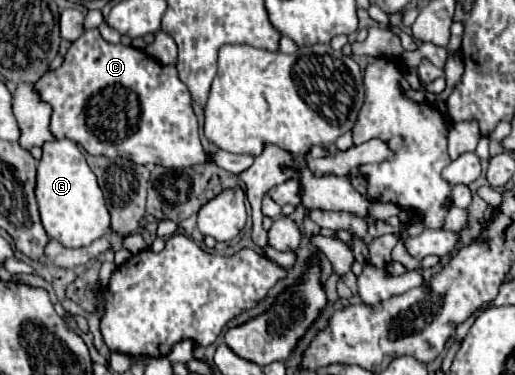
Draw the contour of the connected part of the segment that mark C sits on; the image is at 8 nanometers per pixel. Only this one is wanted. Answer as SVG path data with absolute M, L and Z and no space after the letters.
M97 28L85 30L83 36L71 44L69 52L65 54L65 62L35 82L35 90L53 106L51 132L55 138L69 138L81 144L89 154L107 158L121 156L133 160L135 164L159 164L165 168L189 168L211 162L211 154L203 150L197 134L191 94L179 80L175 66L163 66L147 52L133 46L111 44L99 34Z

